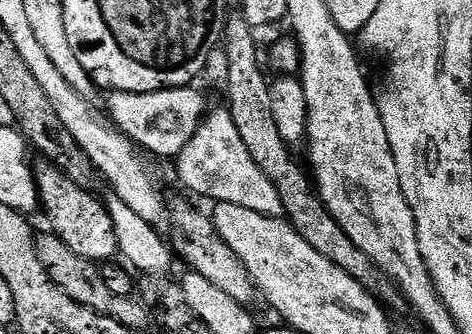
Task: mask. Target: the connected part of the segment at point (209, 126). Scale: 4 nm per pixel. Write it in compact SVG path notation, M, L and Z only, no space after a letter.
M211 109L197 132L184 144L184 148L176 159L178 178L194 194L202 198L211 198L211 203L231 202L240 208L248 208L252 212L260 212L269 218L282 218L282 200L280 192L260 172L256 160L248 153L244 140L240 140L240 132L236 124L232 124L229 109Z

